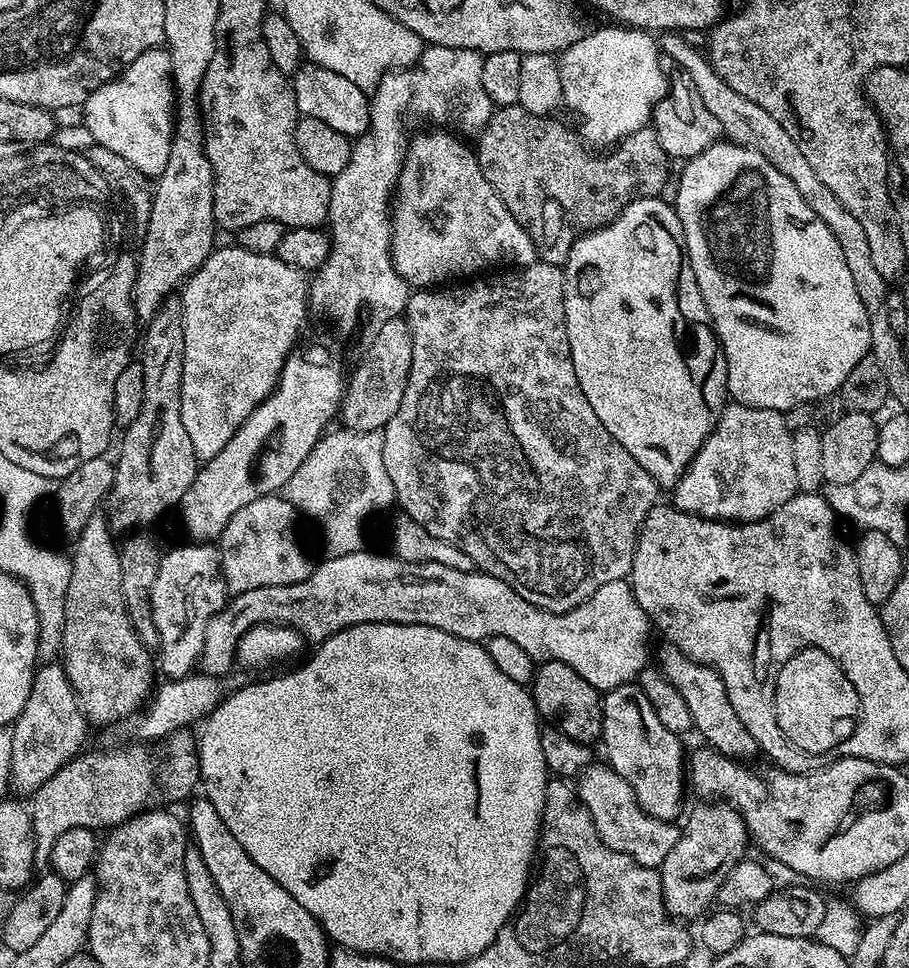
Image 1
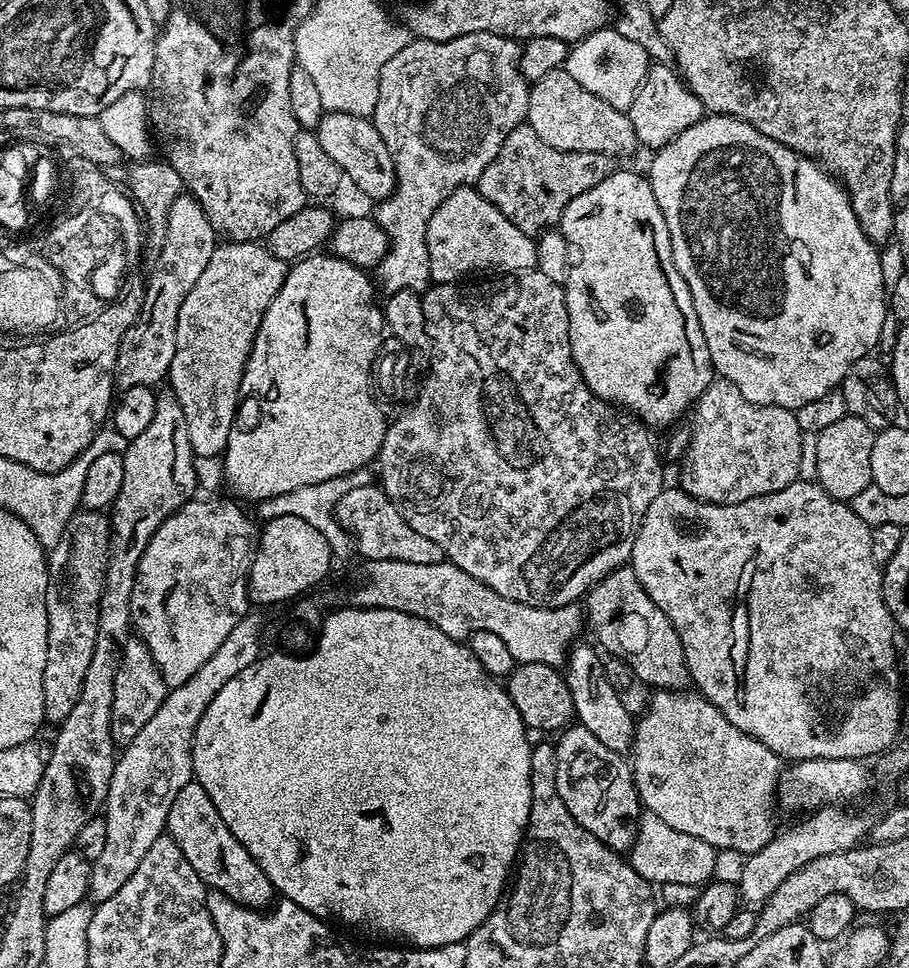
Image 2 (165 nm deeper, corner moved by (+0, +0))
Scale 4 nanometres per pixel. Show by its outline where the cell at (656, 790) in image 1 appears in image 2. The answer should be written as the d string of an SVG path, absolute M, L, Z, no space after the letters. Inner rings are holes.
M577 643L569 651L566 661L568 689L576 707L575 719L588 727L596 735L598 742L602 742L602 746L610 746L610 750L624 754L631 749L632 738L636 735L634 716L628 713L628 708L620 701L615 686L608 681L608 676L600 665L601 653L591 643L589 644Z

